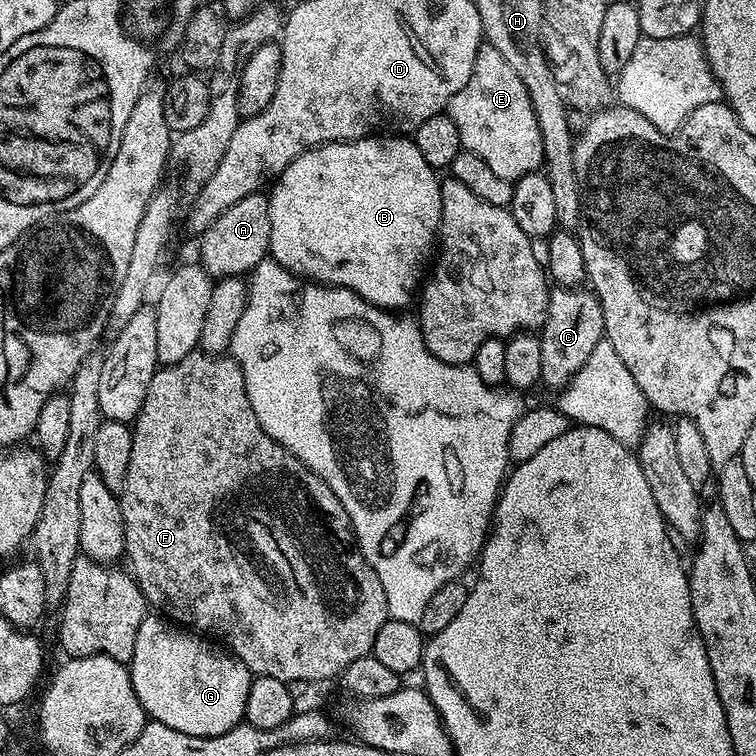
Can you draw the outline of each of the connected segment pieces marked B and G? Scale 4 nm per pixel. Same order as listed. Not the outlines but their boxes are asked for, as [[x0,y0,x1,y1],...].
[[267,134,442,310],[130,615,254,736]]

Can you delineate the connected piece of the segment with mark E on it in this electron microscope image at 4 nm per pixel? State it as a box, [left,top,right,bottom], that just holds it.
[446,43,544,182]

